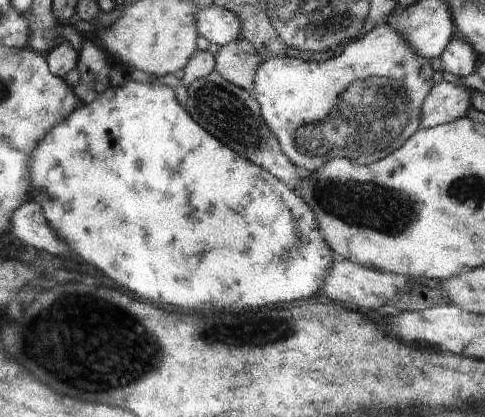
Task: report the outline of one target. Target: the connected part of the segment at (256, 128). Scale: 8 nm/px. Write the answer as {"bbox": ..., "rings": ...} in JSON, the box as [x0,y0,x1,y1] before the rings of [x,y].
{"bbox":[184,70,305,193],"rings":[[[216,70],[194,81],[187,89],[188,99],[184,109],[199,126],[202,126],[202,129],[238,155],[263,167],[295,193],[299,193],[296,189],[305,172],[295,166],[283,151],[280,151],[281,145],[276,136],[270,133],[268,124],[263,120],[261,107],[253,93],[226,81]]]}

